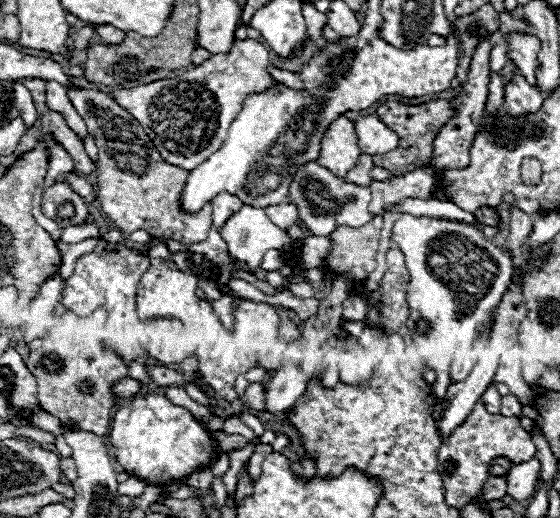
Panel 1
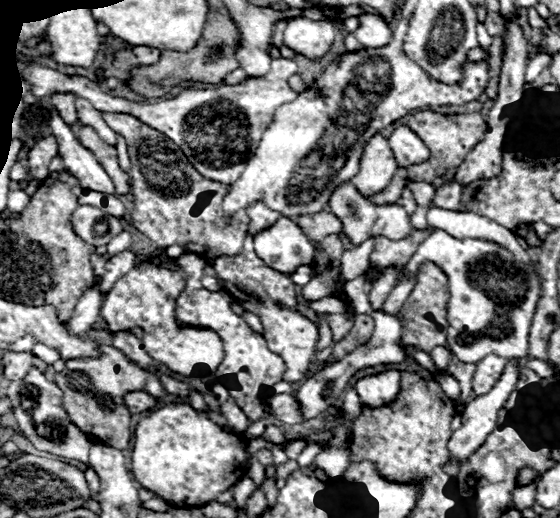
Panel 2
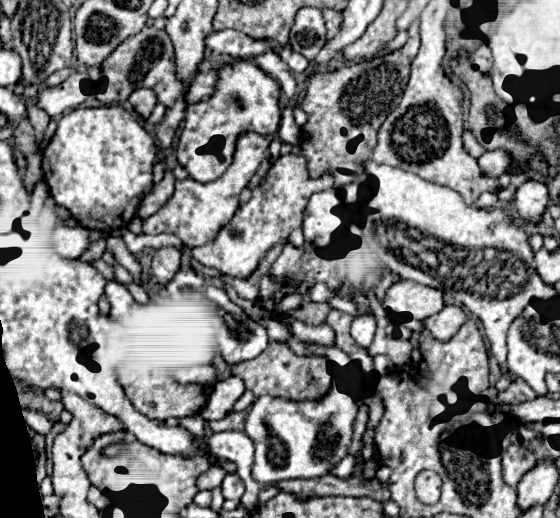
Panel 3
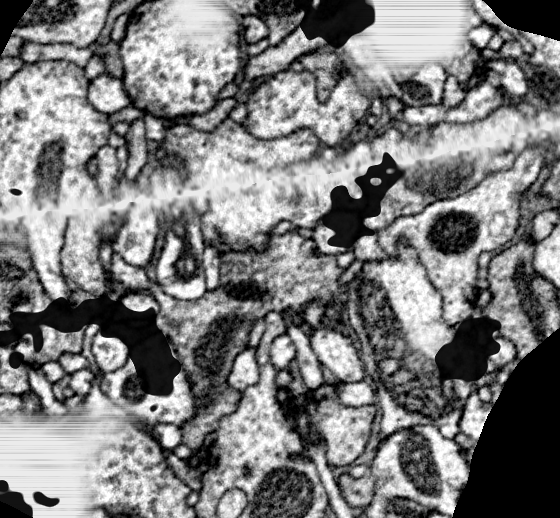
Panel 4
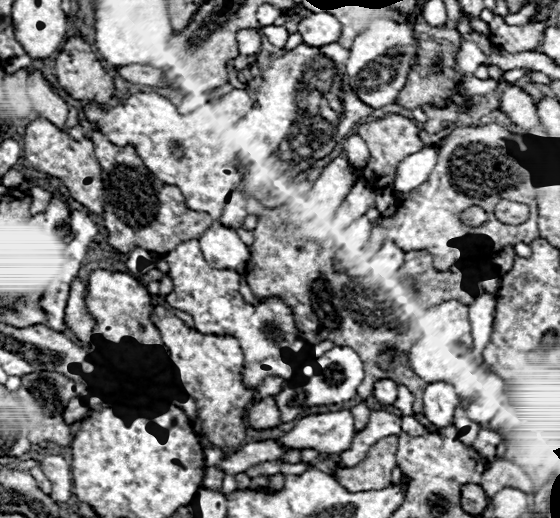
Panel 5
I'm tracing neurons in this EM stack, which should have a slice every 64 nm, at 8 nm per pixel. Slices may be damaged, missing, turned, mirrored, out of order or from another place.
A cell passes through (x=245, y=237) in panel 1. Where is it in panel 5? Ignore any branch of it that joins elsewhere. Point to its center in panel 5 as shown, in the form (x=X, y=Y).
(x=222, y=249)

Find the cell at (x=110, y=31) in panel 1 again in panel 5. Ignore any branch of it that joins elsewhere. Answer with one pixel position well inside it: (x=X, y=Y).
(x=135, y=75)

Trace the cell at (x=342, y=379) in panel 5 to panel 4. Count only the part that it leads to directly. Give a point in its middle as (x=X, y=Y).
(x=178, y=273)

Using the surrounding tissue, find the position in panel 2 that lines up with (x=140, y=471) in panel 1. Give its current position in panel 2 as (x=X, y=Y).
(x=164, y=487)

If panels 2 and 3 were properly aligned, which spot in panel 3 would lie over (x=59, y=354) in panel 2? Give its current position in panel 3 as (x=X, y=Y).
(x=174, y=21)

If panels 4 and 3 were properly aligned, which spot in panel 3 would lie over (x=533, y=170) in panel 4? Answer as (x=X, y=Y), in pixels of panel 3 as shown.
(x=441, y=34)

